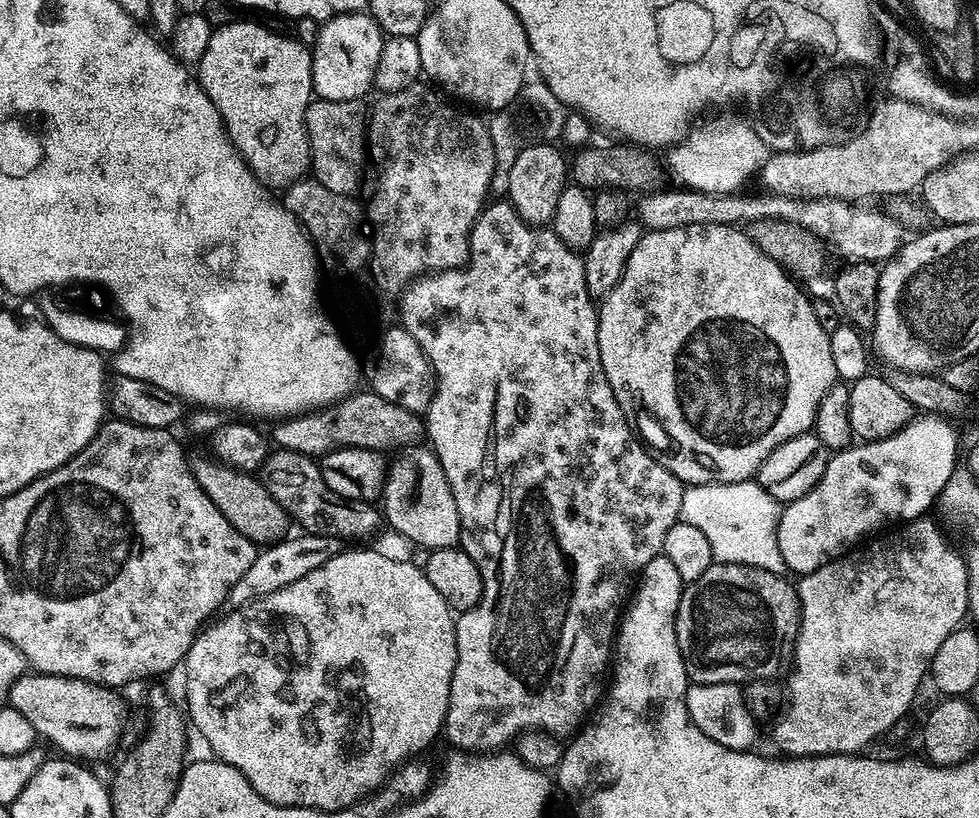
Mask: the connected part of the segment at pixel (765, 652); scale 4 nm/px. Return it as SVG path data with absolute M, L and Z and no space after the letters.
M713 562L706 570L706 574L702 574L702 578L691 581L685 587L684 593L680 595L678 602L678 610L676 611L676 641L678 642L678 650L682 654L682 662L686 666L686 674L692 684L739 684L741 686L754 680L772 680L775 672L785 664L793 655L794 645L796 643L796 634L800 630L800 598L798 588L795 583L792 584L787 580L787 575L771 572L770 570L762 570L754 566L746 566L745 564L721 564Z

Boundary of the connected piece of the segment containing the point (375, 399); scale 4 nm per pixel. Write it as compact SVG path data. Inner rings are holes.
M371 390L357 391L335 407L329 406L279 421L273 428L276 429L273 430L271 439L274 444L276 439L277 449L313 458L330 455L338 448L350 447L388 454L391 448L412 448L426 436L425 421L417 413L402 406L394 406L394 402L386 402L386 398Z

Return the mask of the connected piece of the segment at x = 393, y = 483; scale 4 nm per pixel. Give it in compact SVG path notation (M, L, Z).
M425 451L424 464L400 464L396 476L387 479L382 495L382 516L400 536L423 550L455 548L460 543L460 515L450 494L450 482L438 462L435 452Z

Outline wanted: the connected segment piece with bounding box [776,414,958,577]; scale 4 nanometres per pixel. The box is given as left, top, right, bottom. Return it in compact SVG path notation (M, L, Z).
M920 414L892 436L833 451L819 482L809 492L802 494L802 498L789 500L783 505L776 533L785 569L789 573L796 572L797 577L805 576L826 566L830 561L837 560L846 550L889 526L921 519L927 513L924 511L939 501L950 474L958 466L956 432L948 424L951 423L945 417Z

